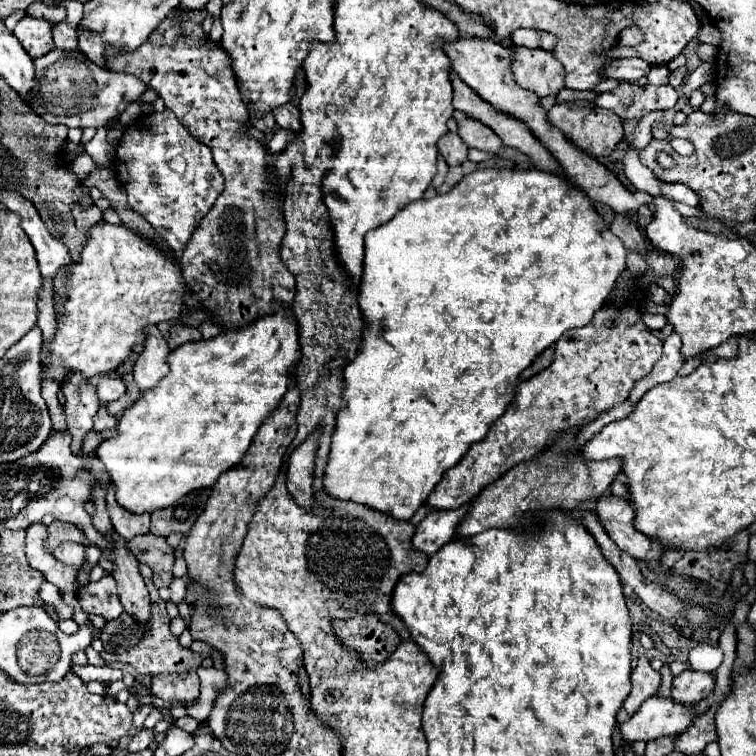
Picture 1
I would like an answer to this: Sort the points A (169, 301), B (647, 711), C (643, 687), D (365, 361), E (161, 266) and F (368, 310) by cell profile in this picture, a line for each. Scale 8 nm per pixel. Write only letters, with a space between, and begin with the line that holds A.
A E
B
C
D F

